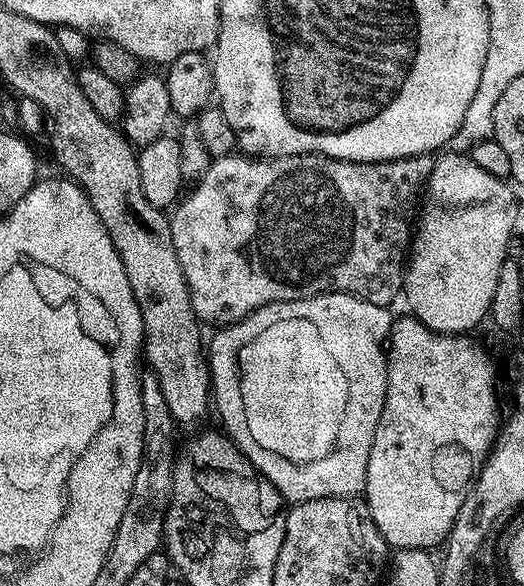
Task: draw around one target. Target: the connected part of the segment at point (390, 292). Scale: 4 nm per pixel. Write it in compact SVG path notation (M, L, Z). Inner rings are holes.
M286 153L272 159L252 159L247 155L233 156L226 155L210 160L209 170L202 175L201 182L193 189L193 194L189 198L186 196L172 210L169 217L171 243L175 243L175 255L179 259L179 267L183 269L191 307L198 321L214 321L214 326L224 327L234 321L241 321L248 313L255 313L264 305L307 299L320 293L349 293L353 297L362 297L365 301L386 307L392 306L392 301L402 296L407 254L410 252L410 242L414 235L415 218L419 213L419 198L432 173L432 156L404 157L398 161L340 161L334 157L325 157L321 153Z

